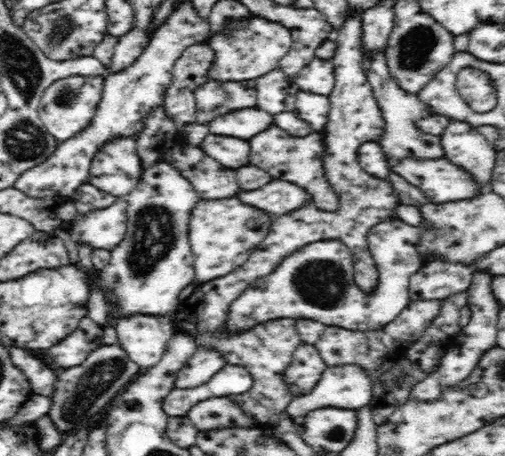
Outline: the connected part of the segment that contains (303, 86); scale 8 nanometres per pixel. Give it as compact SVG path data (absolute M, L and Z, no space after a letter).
M315 57L315 60L311 60L303 70L299 71L295 84L303 92L317 92L317 94L329 96L335 86L332 59L321 60L321 58Z

